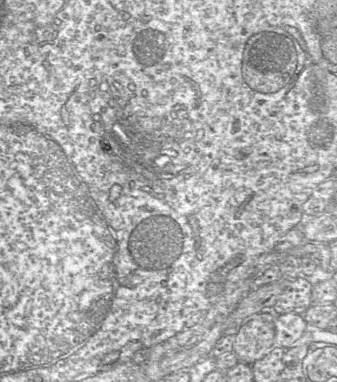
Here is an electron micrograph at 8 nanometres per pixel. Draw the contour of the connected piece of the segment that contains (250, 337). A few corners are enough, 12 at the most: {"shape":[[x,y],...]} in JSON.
{"shape":[[253,315],[233,333],[233,353],[252,364],[275,346],[275,315]]}

